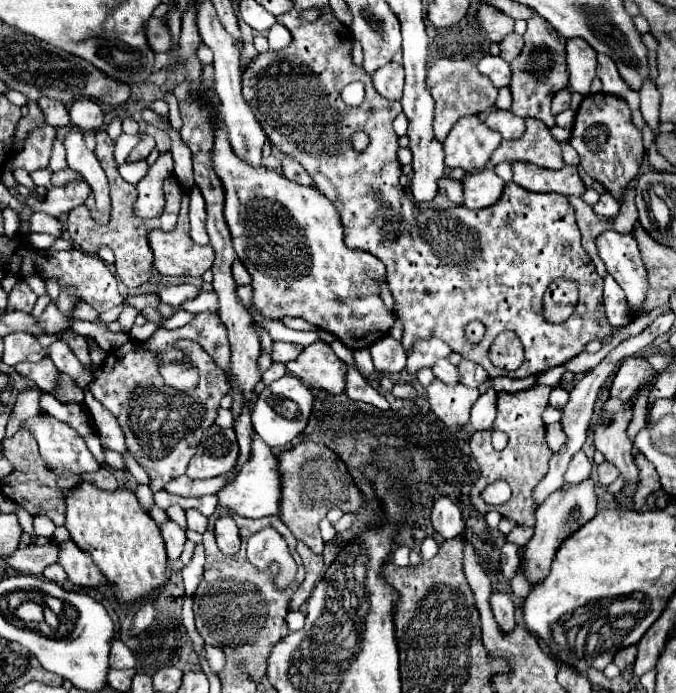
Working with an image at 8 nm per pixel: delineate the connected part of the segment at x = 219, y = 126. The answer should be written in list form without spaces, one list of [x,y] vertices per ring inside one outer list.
[[[221,114],[215,118],[213,134],[213,170],[225,190],[225,222],[233,238],[233,248],[253,278],[251,310],[271,320],[299,316],[309,324],[331,332],[351,350],[367,348],[375,338],[385,336],[395,322],[395,316],[387,312],[383,300],[379,298],[377,280],[385,276],[385,264],[379,258],[373,258],[369,252],[349,250],[345,246],[343,226],[337,218],[337,210],[333,210],[333,204],[317,188],[297,186],[275,170],[251,166],[237,158],[229,144]]]

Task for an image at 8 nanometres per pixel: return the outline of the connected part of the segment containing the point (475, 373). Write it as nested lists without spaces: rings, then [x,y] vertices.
[[[463,358],[461,364],[457,366],[457,370],[459,370],[459,382],[469,386],[469,388],[479,388],[489,378],[485,374],[483,366],[479,366],[477,362],[473,362],[469,358]]]

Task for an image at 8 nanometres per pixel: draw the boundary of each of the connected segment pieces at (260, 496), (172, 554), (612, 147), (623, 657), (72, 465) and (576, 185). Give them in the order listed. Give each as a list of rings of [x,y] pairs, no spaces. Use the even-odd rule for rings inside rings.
[[[253,434],[253,454],[251,460],[235,474],[233,482],[223,486],[217,492],[219,504],[229,508],[231,512],[245,516],[245,518],[263,518],[271,514],[279,514],[281,506],[281,472],[279,472],[279,462],[275,454]]]
[[[165,520],[163,524],[159,524],[161,528],[161,536],[165,540],[165,546],[167,546],[167,554],[169,554],[169,564],[173,564],[181,550],[183,550],[183,544],[185,544],[185,530],[173,522],[173,520]]]
[[[603,92],[585,96],[577,110],[569,144],[577,150],[583,170],[609,194],[613,194],[617,202],[621,202],[629,188],[629,182],[639,174],[639,166],[645,156],[641,130],[637,130],[631,122],[631,110],[627,102]]]
[[[627,646],[625,650],[619,650],[615,656],[613,656],[613,662],[625,670],[627,666],[631,666],[635,662],[635,656],[637,656],[637,648],[635,646]]]
[[[39,414],[39,416],[33,416],[29,418],[25,424],[25,428],[29,428],[29,432],[35,434],[37,442],[39,442],[39,448],[43,450],[43,462],[49,466],[49,470],[53,470],[55,474],[61,474],[61,476],[71,476],[71,474],[85,474],[85,472],[95,472],[99,470],[99,464],[97,460],[93,458],[93,454],[89,452],[85,440],[71,428],[67,426],[65,422],[59,422],[55,420],[53,416],[47,416],[47,414]]]
[[[515,162],[513,180],[531,192],[557,192],[565,196],[581,196],[585,192],[585,184],[575,166],[545,170],[529,162]]]

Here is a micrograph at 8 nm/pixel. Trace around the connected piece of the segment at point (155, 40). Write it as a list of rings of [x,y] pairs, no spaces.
[[[151,18],[147,24],[147,38],[149,46],[153,46],[155,52],[169,52],[171,48],[171,32],[165,22],[159,18]]]

